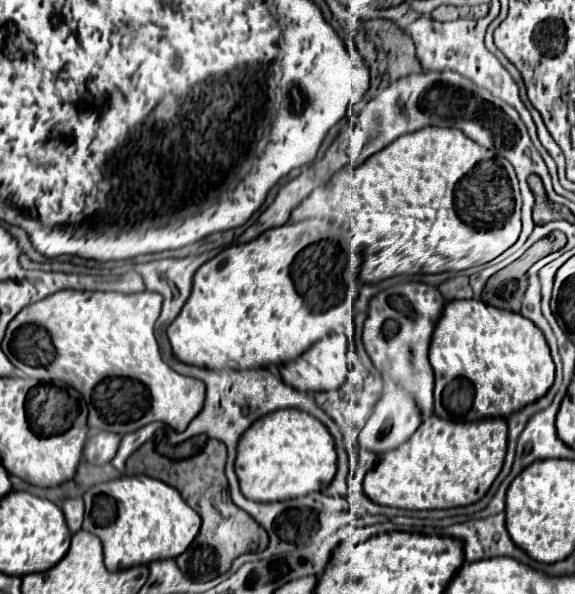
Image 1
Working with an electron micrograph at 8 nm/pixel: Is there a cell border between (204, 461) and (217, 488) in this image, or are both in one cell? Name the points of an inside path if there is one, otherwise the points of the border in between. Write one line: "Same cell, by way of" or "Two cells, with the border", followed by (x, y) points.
Same cell, by way of (213, 475)

